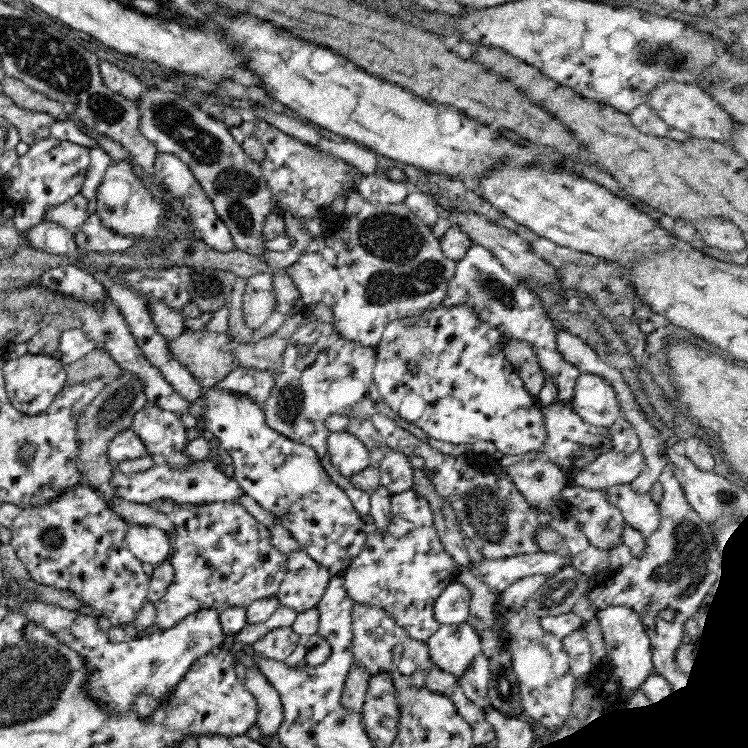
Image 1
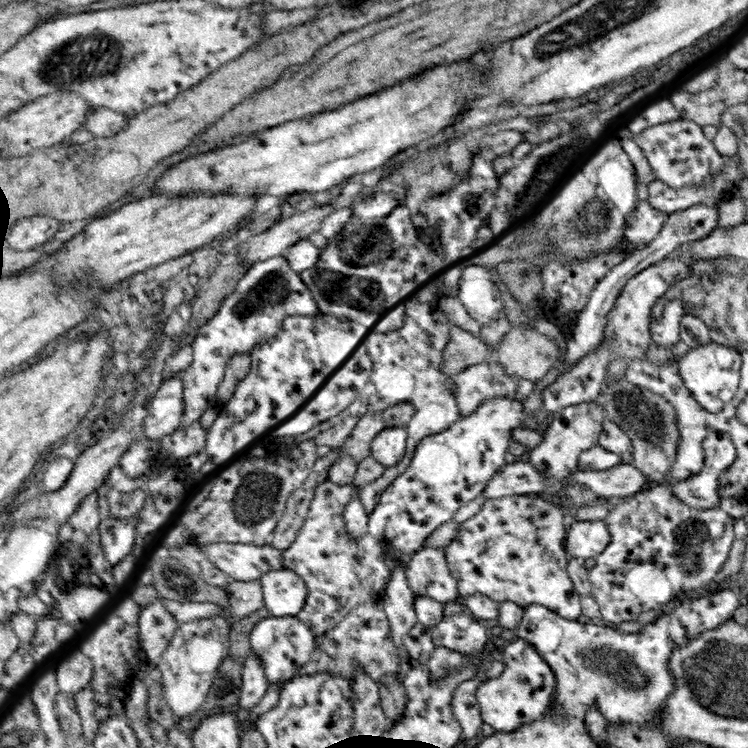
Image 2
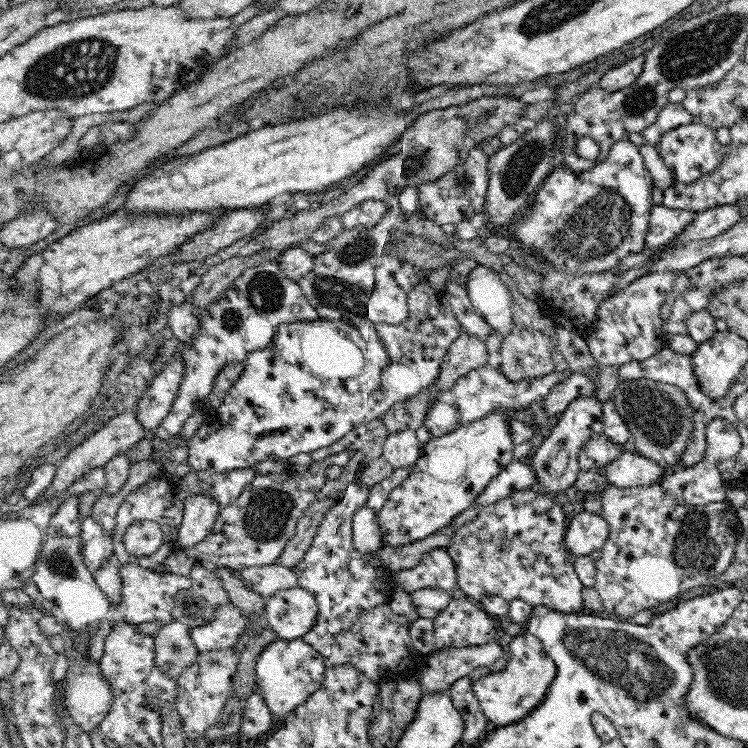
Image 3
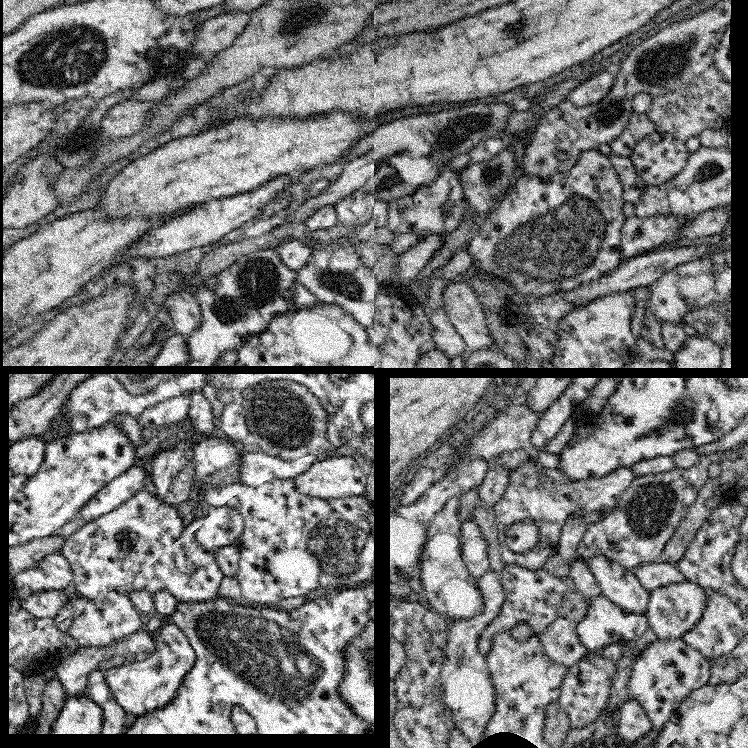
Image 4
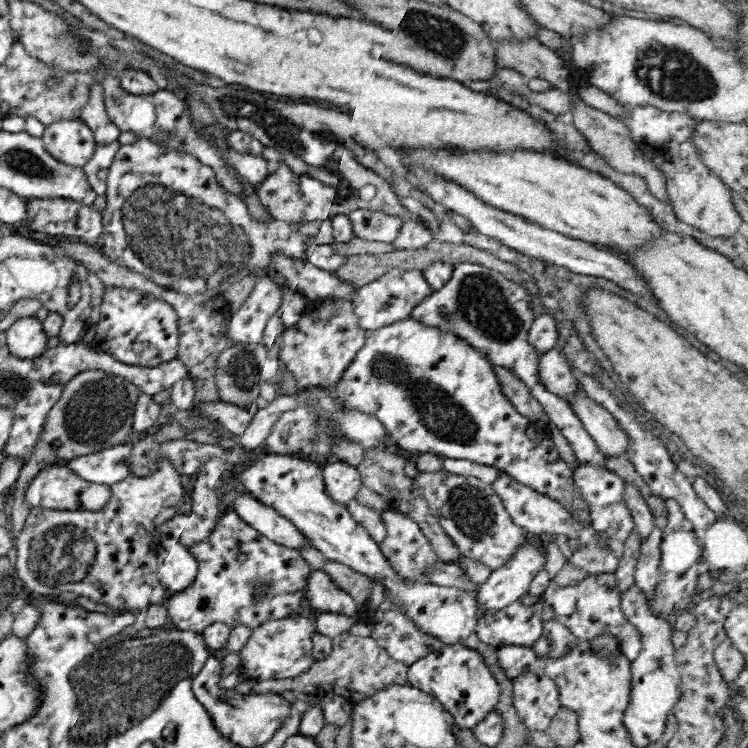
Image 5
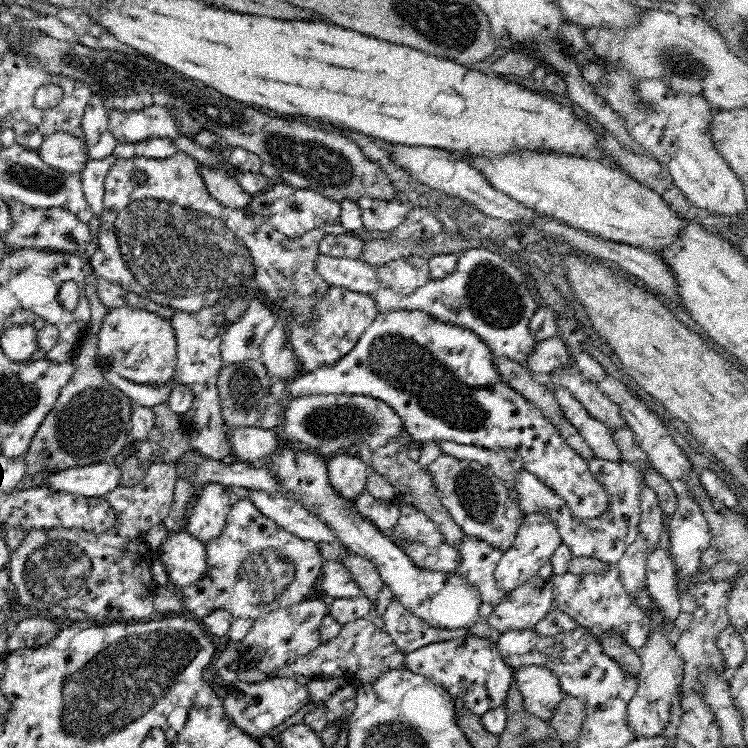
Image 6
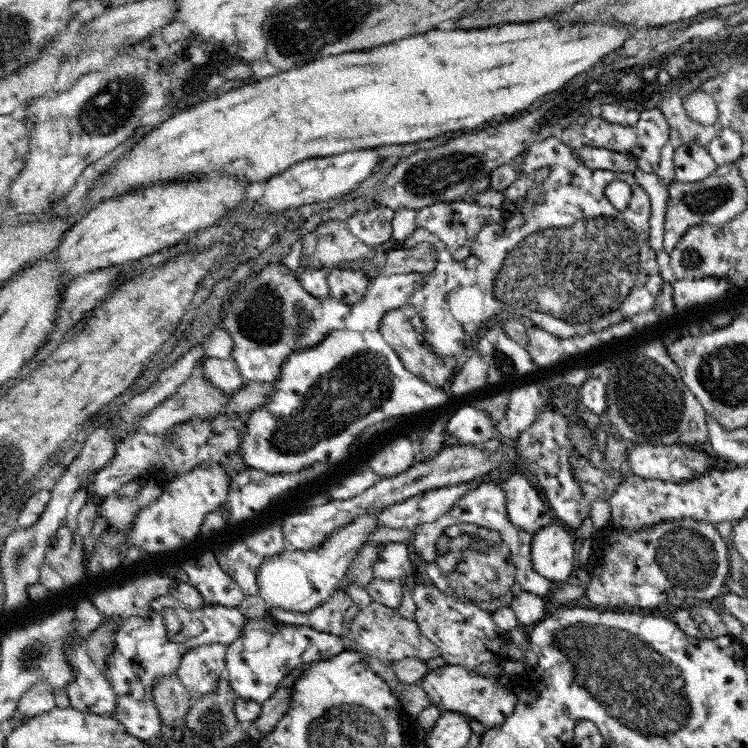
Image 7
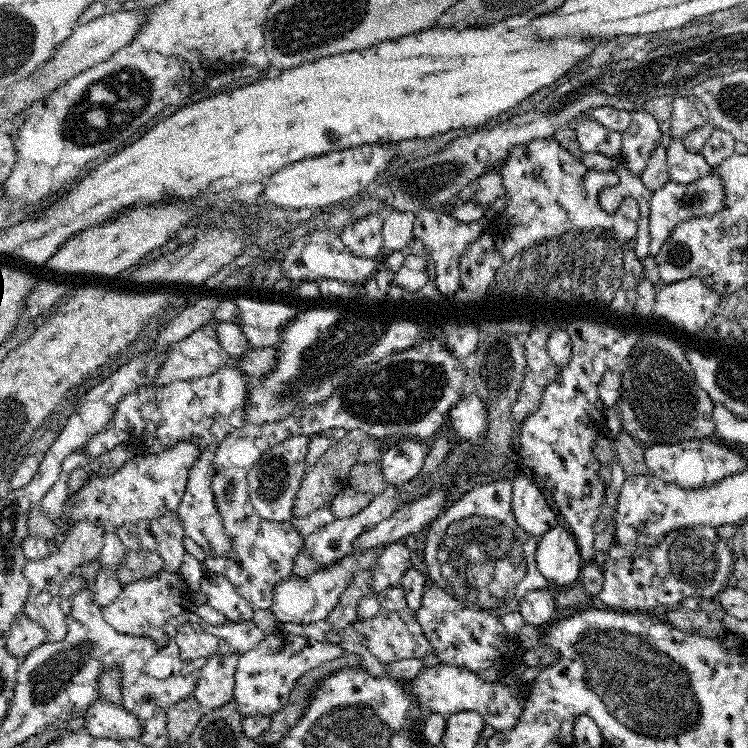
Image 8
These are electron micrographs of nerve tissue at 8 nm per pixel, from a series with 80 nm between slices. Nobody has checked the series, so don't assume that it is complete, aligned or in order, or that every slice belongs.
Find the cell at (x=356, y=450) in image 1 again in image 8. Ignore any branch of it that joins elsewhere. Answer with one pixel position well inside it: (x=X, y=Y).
(x=402, y=462)

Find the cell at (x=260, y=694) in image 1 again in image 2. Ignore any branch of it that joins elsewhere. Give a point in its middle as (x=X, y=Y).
(x=466, y=706)

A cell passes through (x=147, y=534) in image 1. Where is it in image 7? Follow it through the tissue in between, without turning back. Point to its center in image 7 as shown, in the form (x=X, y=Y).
(x=554, y=554)

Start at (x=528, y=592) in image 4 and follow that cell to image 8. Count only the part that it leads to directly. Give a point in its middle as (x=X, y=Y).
(x=145, y=608)

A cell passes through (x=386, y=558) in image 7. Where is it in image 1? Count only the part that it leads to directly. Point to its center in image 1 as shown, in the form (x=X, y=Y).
(x=304, y=582)

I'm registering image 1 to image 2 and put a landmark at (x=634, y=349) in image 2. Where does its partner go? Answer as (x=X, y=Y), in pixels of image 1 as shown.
(x=106, y=356)

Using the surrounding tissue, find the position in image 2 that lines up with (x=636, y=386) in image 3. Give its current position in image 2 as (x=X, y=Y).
(x=630, y=392)

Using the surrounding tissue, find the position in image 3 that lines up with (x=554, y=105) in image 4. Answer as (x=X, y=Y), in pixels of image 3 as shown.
(x=581, y=95)

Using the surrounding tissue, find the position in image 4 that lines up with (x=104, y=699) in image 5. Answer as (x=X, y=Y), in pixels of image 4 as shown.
(x=280, y=666)

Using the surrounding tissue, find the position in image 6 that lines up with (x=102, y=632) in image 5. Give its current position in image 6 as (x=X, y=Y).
(x=96, y=645)

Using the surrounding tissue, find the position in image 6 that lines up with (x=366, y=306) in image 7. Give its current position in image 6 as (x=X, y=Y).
(x=388, y=290)

